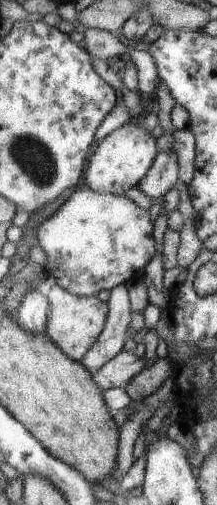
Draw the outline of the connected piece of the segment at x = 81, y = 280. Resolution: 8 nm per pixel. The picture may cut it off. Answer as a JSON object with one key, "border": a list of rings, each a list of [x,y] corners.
{"border":[[[85,186],[71,196],[56,214],[40,226],[34,238],[49,253],[46,274],[53,276],[58,286],[77,296],[98,296],[103,290],[113,291],[123,283],[133,282],[135,275],[144,277],[145,267],[157,253],[157,239],[153,236],[155,221],[151,211],[126,194],[107,194]]]}

